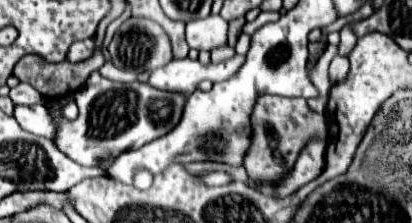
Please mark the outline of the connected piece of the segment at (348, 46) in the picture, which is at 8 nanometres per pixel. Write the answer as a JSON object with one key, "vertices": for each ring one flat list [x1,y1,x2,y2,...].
{"vertices":[[342,28,340,30,340,44,338,44,338,56,348,56,350,52,352,52,352,48,354,48,354,44,356,44,356,36,354,36,354,32,350,30,350,28]]}

